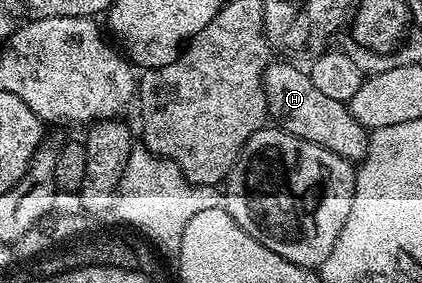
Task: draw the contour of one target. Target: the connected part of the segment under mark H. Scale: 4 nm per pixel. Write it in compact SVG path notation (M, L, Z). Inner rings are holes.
M271 62L265 71L265 97L269 107L269 120L276 127L290 132L295 138L303 138L307 142L315 142L315 146L323 146L335 154L339 154L344 160L360 162L364 160L369 145L369 132L351 114L348 103L343 100L331 98L328 94L322 94L311 82L308 71L304 67L296 68L293 64L277 64Z

